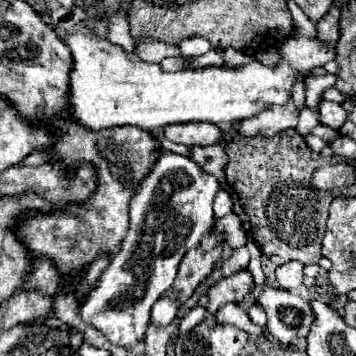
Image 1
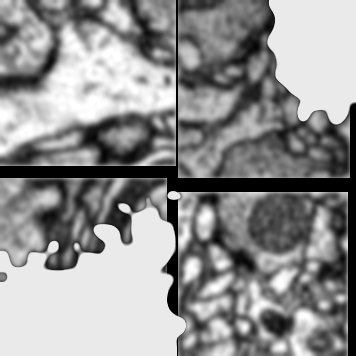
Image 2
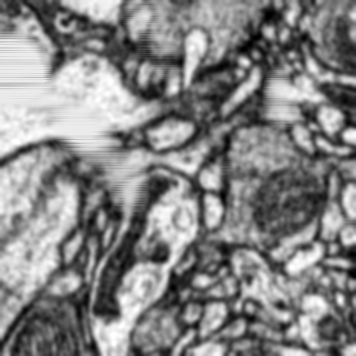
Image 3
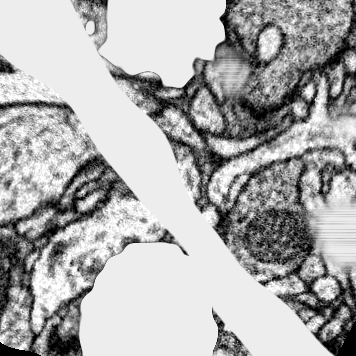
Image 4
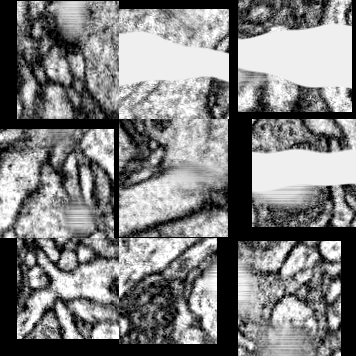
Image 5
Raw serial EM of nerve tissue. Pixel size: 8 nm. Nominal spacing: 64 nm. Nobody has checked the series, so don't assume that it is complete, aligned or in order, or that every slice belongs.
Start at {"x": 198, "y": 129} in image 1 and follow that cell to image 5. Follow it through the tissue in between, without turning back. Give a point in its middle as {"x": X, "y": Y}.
{"x": 55, "y": 107}

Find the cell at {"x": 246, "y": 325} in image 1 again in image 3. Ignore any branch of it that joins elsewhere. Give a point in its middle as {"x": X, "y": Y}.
{"x": 217, "y": 315}

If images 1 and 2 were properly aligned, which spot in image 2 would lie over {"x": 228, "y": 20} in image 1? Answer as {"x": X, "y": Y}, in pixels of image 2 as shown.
{"x": 217, "y": 38}

